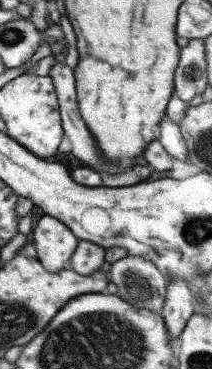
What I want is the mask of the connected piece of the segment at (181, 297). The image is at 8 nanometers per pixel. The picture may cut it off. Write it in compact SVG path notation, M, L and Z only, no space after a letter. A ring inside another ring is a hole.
M170 276L171 282L166 285L166 300L161 310L161 316L165 321L170 341L173 343L174 340L177 340L182 335L183 328L187 324L189 317L193 315L193 299L194 292L189 288L189 281L183 280L181 277Z

